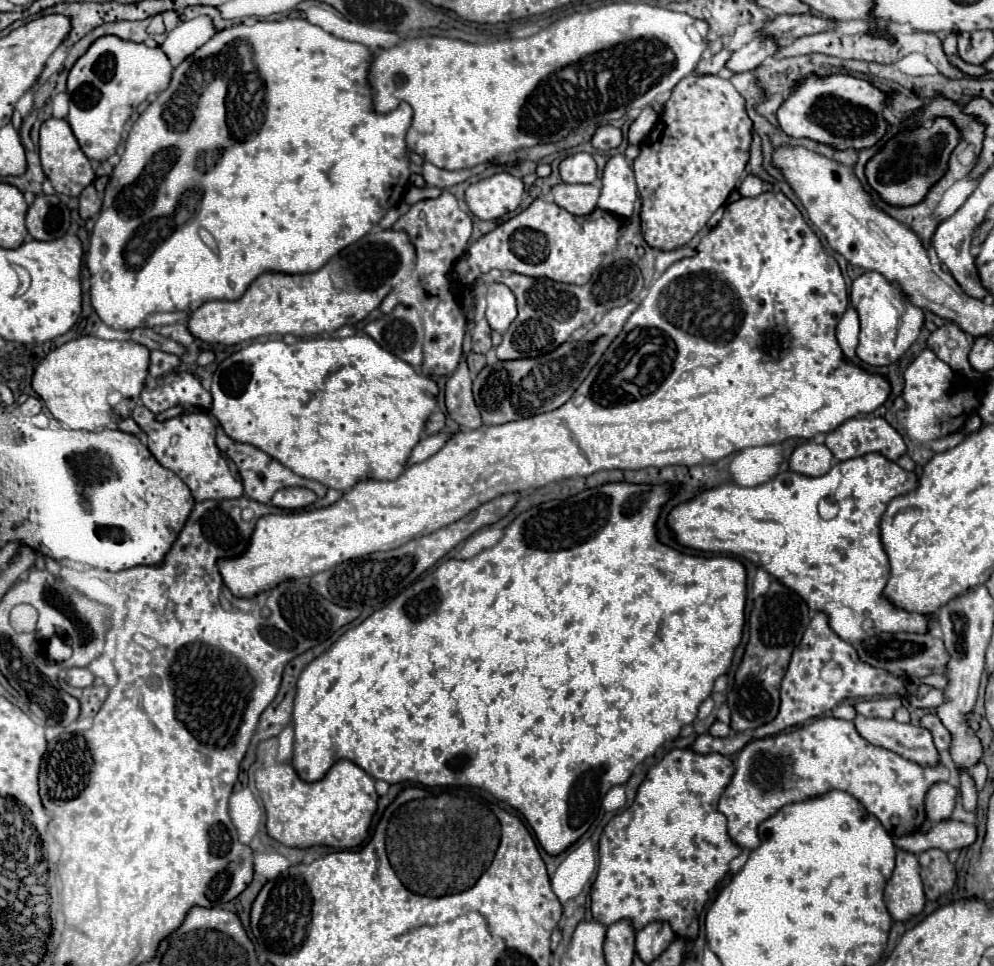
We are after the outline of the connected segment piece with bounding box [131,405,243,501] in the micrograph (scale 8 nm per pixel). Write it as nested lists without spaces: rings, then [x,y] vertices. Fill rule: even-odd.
[[[137,405],[131,413],[133,421],[139,425],[139,429],[145,435],[145,443],[153,457],[177,477],[185,481],[185,485],[191,489],[195,501],[207,501],[207,499],[239,499],[243,495],[241,475],[237,473],[237,467],[233,461],[225,459],[221,451],[215,445],[215,425],[209,419],[207,413],[187,413],[173,419],[157,421],[155,413],[145,409],[143,405]]]

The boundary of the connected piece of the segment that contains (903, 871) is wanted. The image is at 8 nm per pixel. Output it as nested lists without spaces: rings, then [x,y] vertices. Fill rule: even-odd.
[[[897,851],[897,865],[885,887],[885,905],[895,921],[907,921],[925,907],[919,861],[913,853]]]

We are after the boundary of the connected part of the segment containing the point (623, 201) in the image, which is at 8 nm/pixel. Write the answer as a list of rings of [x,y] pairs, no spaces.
[[[613,155],[607,159],[603,177],[601,177],[601,195],[597,205],[609,213],[617,213],[623,219],[629,219],[635,211],[637,185],[633,169],[627,163],[625,155]]]

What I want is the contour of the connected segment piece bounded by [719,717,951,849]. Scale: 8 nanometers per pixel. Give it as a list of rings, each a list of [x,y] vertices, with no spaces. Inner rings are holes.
[[[835,717],[813,719],[801,727],[773,735],[773,741],[769,741],[769,737],[753,739],[745,745],[745,749],[739,751],[739,757],[735,761],[735,775],[733,775],[735,779],[731,779],[729,787],[723,791],[719,799],[719,811],[727,817],[729,837],[735,841],[735,845],[745,849],[755,849],[759,845],[757,825],[773,817],[777,809],[789,803],[821,797],[833,789],[855,795],[865,805],[865,809],[873,813],[893,837],[915,833],[921,829],[925,821],[924,799],[927,789],[937,781],[949,781],[949,773],[951,773],[943,763],[939,763],[937,767],[921,767],[921,765],[915,765],[913,761],[903,759],[897,753],[891,753],[889,749],[873,747],[871,743],[867,743],[867,739],[863,739],[857,733],[855,723],[835,719]],[[773,761],[781,761],[781,773],[773,769]]]

